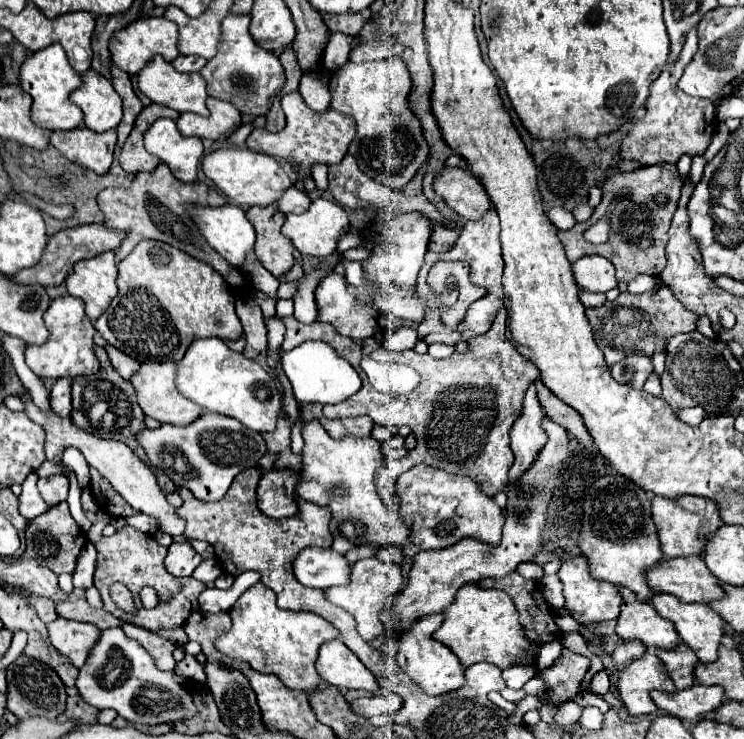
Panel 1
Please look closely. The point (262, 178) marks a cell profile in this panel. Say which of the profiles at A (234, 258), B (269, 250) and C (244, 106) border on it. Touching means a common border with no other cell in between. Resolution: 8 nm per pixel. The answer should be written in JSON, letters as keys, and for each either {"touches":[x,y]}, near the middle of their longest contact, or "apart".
{"A":{"touches":[237,205]},"B":{"touches":[260,205]},"C":"apart"}

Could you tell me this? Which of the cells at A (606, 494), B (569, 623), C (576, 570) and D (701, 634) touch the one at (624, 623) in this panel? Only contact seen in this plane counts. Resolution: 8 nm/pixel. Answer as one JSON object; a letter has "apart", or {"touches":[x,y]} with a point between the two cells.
{"A":{"touches":[635,594]},"B":"apart","C":{"touches":[621,601]},"D":{"touches":[667,620]}}

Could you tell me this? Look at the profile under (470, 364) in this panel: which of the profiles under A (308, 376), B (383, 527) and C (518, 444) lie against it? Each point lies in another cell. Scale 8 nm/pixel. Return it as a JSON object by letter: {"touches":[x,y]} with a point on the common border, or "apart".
{"A":{"touches":[341,357]},"B":{"touches":[378,489]},"C":{"touches":[511,428]}}

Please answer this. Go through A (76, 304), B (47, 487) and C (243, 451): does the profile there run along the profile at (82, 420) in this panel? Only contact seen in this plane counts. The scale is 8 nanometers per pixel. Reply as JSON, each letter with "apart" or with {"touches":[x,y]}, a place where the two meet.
{"A":{"touches":[98,366]},"B":"apart","C":{"touches":[143,446]}}

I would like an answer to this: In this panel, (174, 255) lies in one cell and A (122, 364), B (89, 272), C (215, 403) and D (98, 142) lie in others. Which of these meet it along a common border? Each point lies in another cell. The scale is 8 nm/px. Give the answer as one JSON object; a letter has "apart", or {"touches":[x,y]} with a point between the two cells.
{"A":{"touches":[125,353]},"B":{"touches":[116,295]},"C":{"touches":[201,338]},"D":"apart"}

